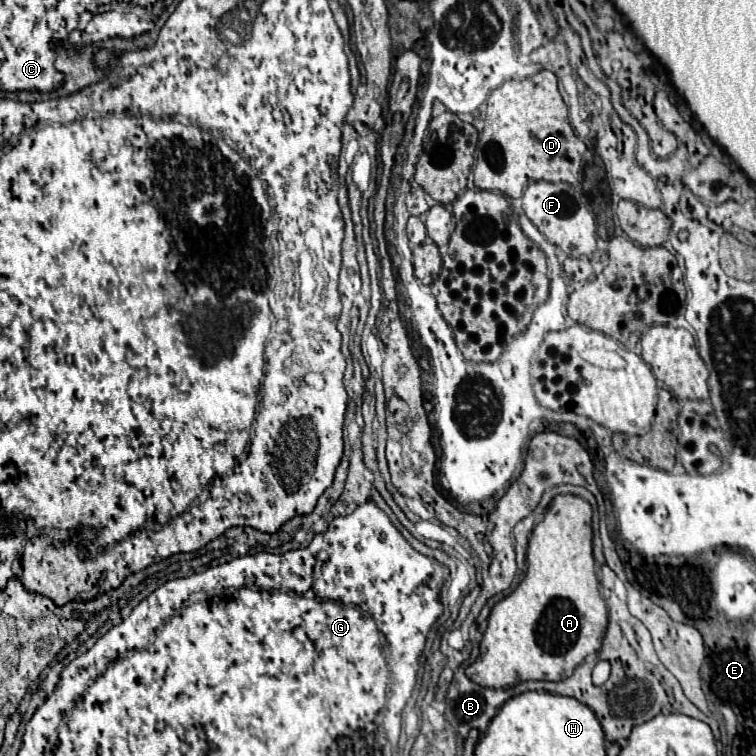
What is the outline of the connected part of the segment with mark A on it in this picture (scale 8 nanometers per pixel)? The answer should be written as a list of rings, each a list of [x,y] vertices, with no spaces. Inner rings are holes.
[[[557,496],[545,520],[535,526],[527,548],[527,574],[523,582],[491,608],[489,626],[481,640],[481,654],[465,674],[479,686],[485,688],[509,688],[519,680],[565,680],[585,660],[585,656],[599,652],[605,628],[607,628],[607,606],[599,594],[599,580],[595,574],[593,558],[593,528],[591,528],[591,504],[579,496]]]

